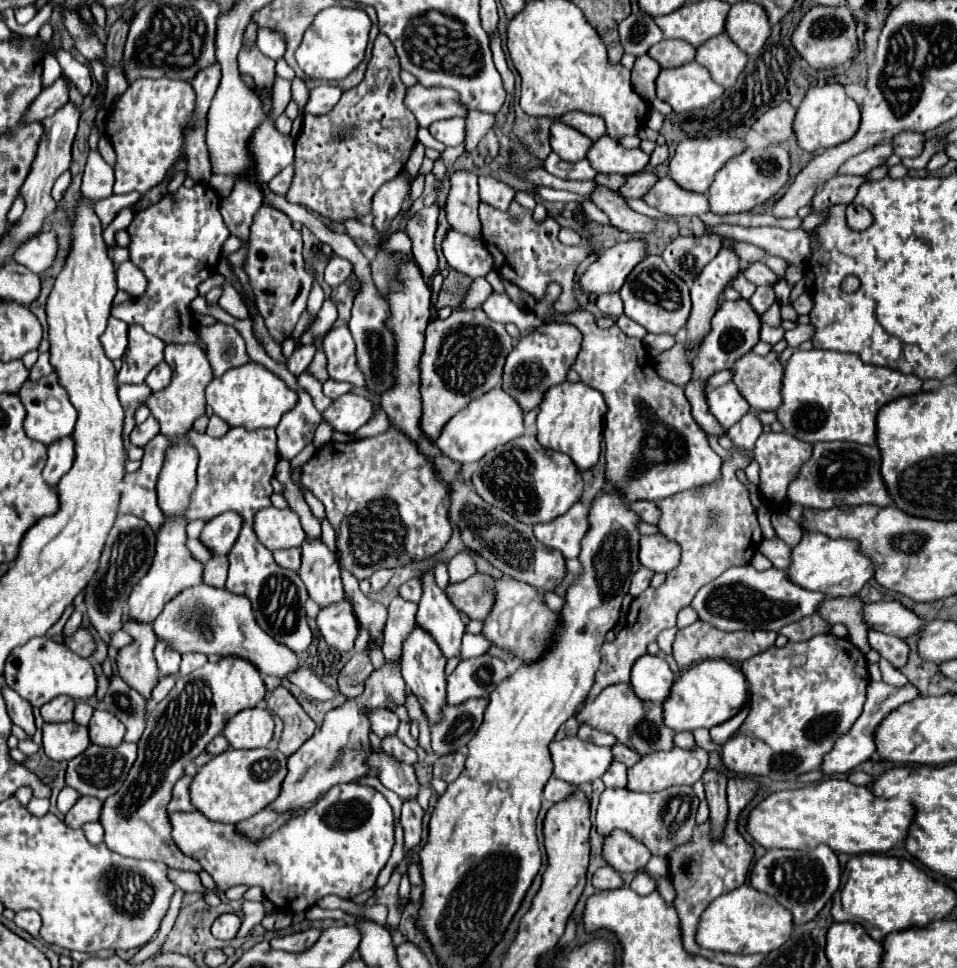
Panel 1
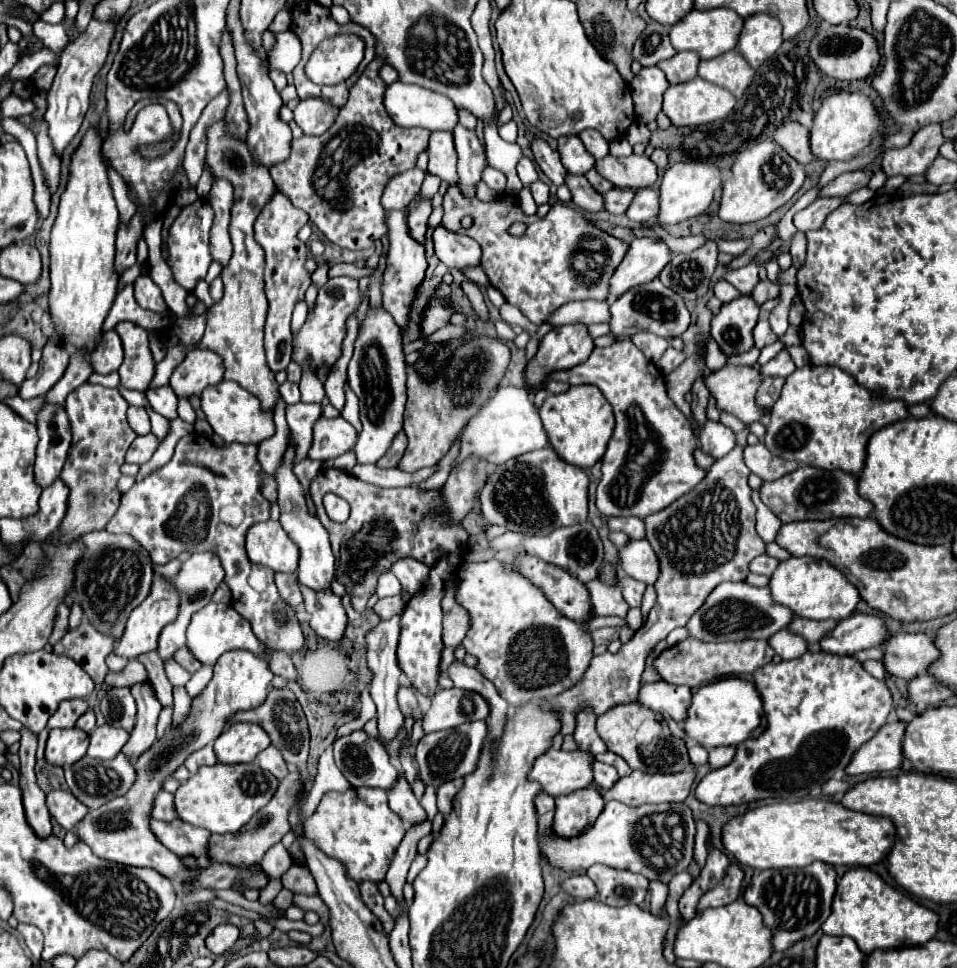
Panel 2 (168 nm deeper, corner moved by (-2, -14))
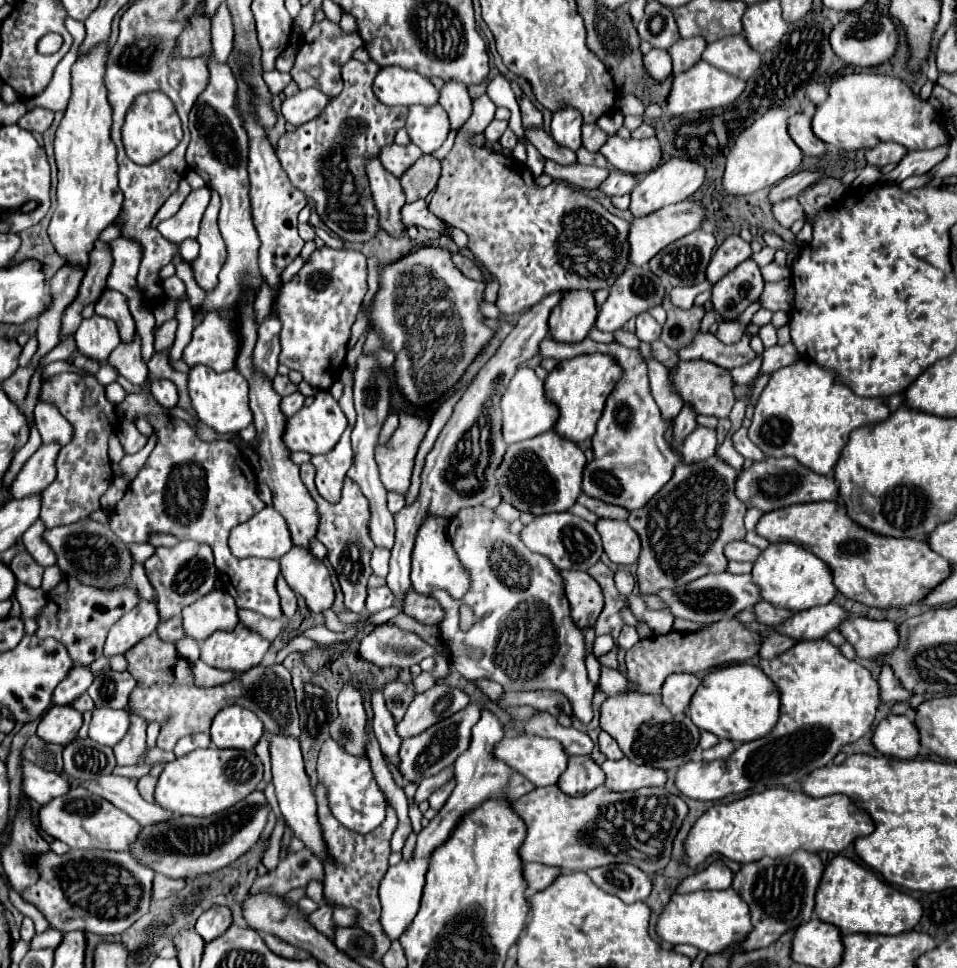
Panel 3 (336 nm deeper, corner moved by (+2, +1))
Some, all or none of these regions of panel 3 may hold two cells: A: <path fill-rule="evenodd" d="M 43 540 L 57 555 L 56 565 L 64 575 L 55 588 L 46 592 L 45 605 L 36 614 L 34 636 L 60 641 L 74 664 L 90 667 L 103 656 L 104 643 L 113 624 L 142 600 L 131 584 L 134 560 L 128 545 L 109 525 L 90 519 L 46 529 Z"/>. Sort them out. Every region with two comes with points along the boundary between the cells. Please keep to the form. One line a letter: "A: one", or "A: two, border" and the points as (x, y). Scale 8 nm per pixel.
A: two, border (64, 575), (73, 576), (84, 584), (107, 589), (114, 589), (124, 583), (130, 584)

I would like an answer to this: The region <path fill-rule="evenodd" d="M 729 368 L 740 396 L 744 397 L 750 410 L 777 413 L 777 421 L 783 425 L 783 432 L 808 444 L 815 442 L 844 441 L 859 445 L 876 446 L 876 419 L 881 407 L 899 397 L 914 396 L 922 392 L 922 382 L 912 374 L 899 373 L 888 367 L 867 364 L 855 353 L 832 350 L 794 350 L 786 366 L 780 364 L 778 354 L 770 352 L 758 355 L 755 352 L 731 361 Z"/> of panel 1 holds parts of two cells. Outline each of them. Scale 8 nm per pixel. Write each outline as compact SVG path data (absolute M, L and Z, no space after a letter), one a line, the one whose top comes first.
M794 350L784 366L782 400L775 410L777 421L783 425L783 432L808 444L815 442L844 441L859 445L876 446L876 419L881 407L899 397L914 396L922 392L922 382L912 374L899 373L888 367L867 364L855 353L832 350Z
M746 353L731 361L729 368L733 373L732 384L736 385L751 411L773 412L780 407L784 365L780 364L778 354Z

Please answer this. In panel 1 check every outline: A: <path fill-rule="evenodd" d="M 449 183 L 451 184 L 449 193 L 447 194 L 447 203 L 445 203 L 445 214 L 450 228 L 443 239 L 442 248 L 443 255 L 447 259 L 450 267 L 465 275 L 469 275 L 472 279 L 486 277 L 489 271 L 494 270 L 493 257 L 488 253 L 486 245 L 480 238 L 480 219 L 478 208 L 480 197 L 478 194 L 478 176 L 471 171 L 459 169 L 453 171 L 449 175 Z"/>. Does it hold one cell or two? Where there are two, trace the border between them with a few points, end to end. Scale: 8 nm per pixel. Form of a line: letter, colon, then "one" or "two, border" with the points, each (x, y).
A: two, border (453, 227), (466, 233), (479, 238)

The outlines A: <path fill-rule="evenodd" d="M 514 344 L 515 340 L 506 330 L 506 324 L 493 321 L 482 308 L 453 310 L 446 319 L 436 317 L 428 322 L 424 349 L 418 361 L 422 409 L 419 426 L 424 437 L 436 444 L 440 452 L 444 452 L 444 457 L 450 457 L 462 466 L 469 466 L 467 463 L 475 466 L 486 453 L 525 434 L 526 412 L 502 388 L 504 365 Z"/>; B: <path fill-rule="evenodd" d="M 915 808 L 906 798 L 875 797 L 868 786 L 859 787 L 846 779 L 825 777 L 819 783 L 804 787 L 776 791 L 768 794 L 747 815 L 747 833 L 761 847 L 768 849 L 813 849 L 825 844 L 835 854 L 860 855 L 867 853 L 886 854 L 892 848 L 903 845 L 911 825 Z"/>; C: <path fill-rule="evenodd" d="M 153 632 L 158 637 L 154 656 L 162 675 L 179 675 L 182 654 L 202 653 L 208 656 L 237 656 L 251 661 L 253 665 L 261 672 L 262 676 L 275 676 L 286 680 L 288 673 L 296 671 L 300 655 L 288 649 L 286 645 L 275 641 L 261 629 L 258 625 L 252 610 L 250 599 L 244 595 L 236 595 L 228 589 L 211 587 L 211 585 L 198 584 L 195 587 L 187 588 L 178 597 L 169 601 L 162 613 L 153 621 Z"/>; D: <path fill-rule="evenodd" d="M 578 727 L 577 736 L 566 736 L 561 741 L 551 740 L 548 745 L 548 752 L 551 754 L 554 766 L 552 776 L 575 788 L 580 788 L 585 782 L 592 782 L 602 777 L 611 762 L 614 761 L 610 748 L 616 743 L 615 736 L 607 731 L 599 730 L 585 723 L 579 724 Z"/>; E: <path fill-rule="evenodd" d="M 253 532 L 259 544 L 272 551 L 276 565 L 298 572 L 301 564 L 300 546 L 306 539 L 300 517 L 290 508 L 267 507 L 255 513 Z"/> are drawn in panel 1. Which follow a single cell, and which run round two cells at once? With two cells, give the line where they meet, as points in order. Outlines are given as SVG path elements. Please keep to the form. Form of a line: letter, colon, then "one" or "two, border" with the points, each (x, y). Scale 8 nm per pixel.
A: two, border (501, 386), (494, 386), (457, 412), (442, 427), (436, 443)
B: one
C: two, border (158, 638), (161, 637), (167, 641), (181, 654)
D: two, border (576, 737), (593, 742), (610, 747)
E: two, border (299, 548), (294, 546), (272, 552)

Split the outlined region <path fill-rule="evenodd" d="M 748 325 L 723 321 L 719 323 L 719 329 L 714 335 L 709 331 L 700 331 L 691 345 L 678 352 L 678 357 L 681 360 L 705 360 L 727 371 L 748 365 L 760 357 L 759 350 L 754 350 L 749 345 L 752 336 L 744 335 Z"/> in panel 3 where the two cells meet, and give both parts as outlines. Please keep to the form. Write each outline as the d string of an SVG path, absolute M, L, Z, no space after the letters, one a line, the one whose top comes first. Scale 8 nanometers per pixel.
M723 321L719 323L719 329L717 329L714 335L725 345L736 344L737 341L741 340L748 325L732 321Z
M700 331L691 345L678 352L678 357L681 360L705 360L729 371L730 368L748 365L760 357L759 350L754 350L749 345L751 337L743 335L736 344L725 345L711 332Z

